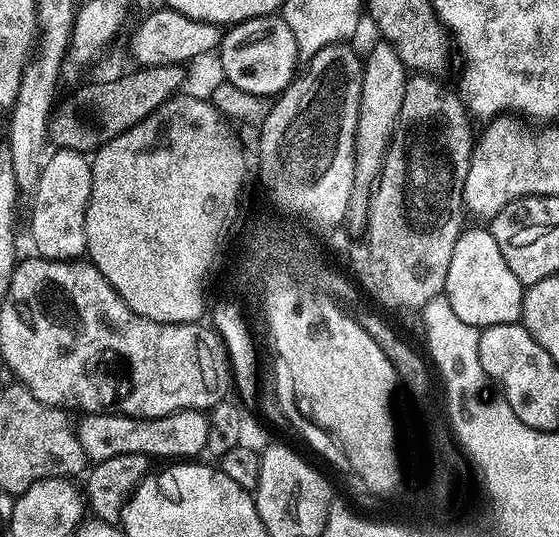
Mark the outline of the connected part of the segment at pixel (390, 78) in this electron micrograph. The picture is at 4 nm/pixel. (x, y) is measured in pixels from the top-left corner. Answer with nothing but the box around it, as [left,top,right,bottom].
[355,41,409,188]

